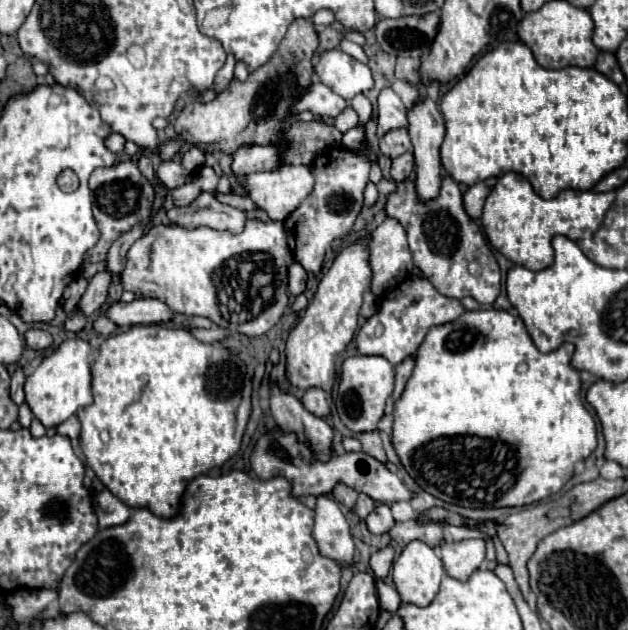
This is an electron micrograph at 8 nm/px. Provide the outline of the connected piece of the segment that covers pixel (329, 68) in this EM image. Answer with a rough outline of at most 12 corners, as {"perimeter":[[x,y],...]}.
{"perimeter":[[341,49],[315,73],[345,101],[373,87],[371,69]]}

